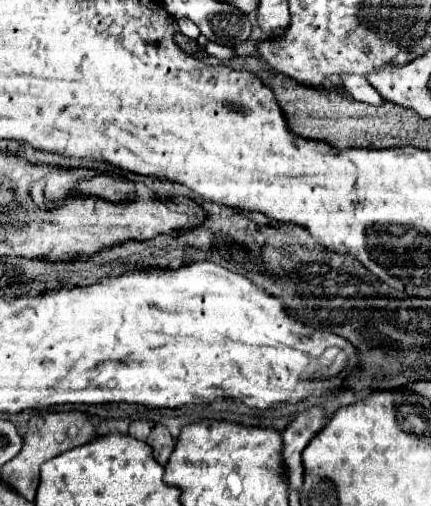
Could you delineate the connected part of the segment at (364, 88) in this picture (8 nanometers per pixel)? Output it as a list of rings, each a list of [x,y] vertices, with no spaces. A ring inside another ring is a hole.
[[[338,75],[342,81],[342,87],[352,95],[352,99],[356,101],[364,101],[368,105],[384,105],[384,99],[378,95],[376,89],[370,87],[370,83],[366,81],[366,77],[362,75]]]

